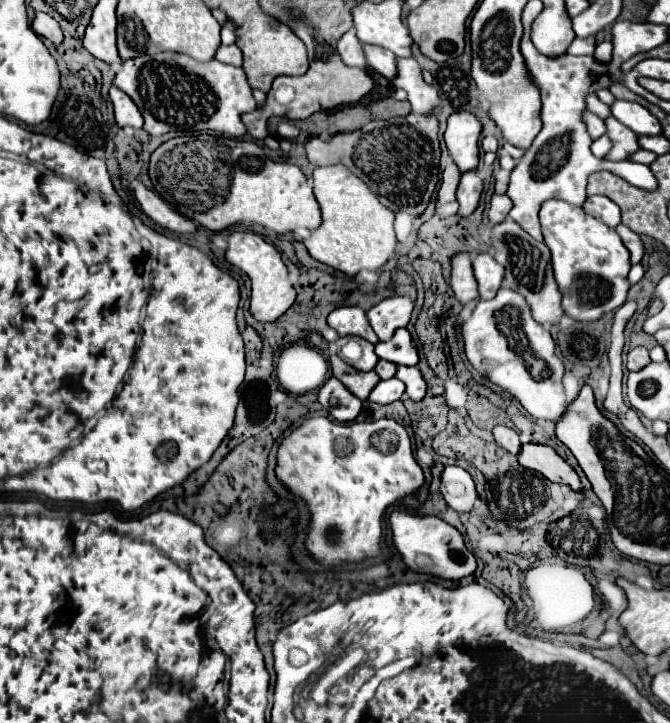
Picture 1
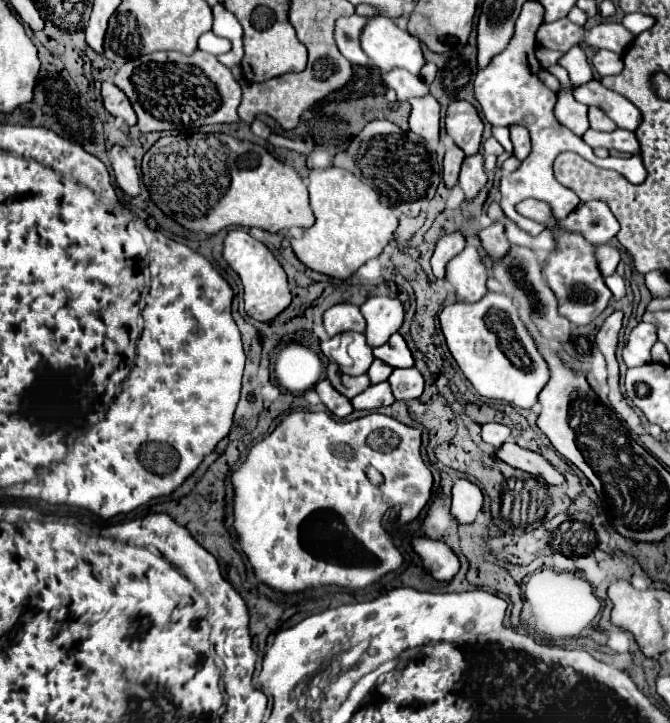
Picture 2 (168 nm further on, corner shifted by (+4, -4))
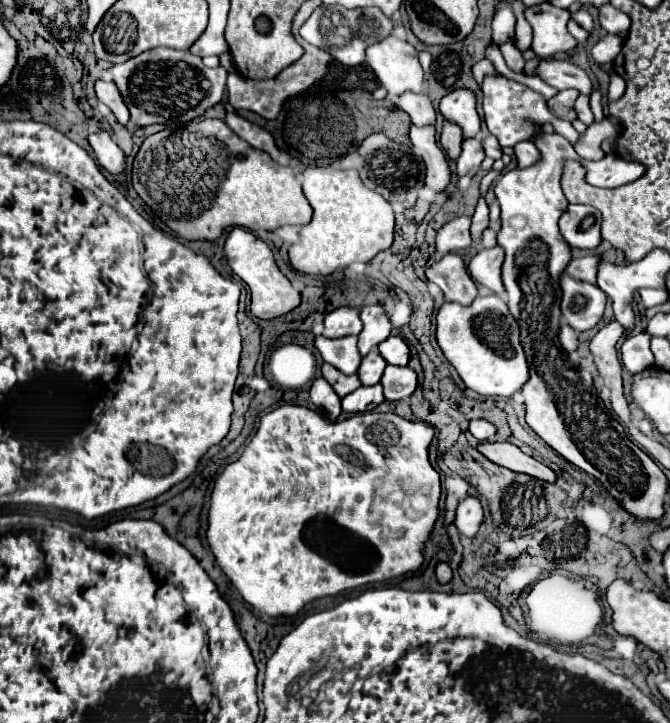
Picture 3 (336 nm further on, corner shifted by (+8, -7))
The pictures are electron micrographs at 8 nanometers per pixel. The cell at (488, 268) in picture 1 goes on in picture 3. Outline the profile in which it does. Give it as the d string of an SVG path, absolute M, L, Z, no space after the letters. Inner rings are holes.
M448 253L436 261L426 269L426 277L442 289L446 301L470 305L478 295L478 287L468 275L466 263L458 253Z

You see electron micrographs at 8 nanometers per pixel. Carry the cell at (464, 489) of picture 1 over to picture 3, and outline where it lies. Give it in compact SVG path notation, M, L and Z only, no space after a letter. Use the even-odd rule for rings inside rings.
M466 495L458 509L456 509L456 517L454 517L454 525L458 527L460 535L464 537L474 537L478 531L478 525L482 523L484 515L482 515L482 505L478 501L478 497Z

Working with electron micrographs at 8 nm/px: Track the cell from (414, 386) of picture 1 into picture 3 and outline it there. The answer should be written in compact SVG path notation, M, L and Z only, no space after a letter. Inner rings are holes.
M396 365L386 367L380 383L384 385L384 397L388 401L408 399L418 387L416 373L410 367L396 367Z

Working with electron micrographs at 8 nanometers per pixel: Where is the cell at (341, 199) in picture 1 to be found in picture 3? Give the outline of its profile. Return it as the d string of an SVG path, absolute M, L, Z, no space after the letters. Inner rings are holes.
M340 159L327 167L316 165L309 166L302 173L302 189L308 199L308 203L314 209L314 217L308 225L300 227L300 241L288 249L288 257L294 269L308 275L330 275L334 271L346 269L350 263L362 261L368 263L376 253L388 249L392 245L392 233L394 233L394 213L392 207L384 201L382 195L376 191L364 187L356 171L344 171L340 167Z

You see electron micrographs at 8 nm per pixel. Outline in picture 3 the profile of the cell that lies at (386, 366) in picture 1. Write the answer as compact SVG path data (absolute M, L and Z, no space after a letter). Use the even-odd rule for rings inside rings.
M372 349L364 359L362 359L362 365L360 365L360 369L358 369L358 377L360 377L360 381L362 381L362 385L376 385L378 381L380 381L380 377L382 377L382 373L384 373L384 367L386 367L386 363L384 363L384 359L380 357L380 353L378 353L378 349Z

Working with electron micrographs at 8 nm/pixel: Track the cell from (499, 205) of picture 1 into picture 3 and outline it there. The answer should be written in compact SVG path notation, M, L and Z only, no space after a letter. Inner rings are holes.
M496 245L496 247L490 247L490 249L478 251L470 259L468 271L470 271L470 275L476 283L490 287L494 293L502 293L504 291L502 277L500 277L502 263L504 263L504 249L500 245Z

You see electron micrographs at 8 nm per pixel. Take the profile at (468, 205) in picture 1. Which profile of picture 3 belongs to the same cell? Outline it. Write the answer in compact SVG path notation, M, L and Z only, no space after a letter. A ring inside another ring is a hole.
M466 139L462 143L462 153L456 159L456 173L458 177L470 175L474 177L478 171L478 165L484 161L484 149L480 145L480 139Z

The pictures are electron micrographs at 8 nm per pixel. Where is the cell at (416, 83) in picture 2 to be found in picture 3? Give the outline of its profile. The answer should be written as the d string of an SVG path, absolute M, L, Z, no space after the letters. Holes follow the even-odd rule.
M406 91L404 95L398 97L398 107L404 109L410 115L410 119L412 119L414 125L430 125L436 119L432 101L424 93L416 95L412 91Z

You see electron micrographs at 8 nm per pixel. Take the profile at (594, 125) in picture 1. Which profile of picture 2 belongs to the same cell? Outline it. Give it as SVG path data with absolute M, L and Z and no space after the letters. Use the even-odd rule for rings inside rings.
M556 64L556 66L548 68L548 70L560 80L560 86L562 86L562 90L558 92L556 106L554 106L554 116L556 116L556 120L558 120L562 126L566 126L568 130L572 130L576 136L582 136L582 134L590 128L588 116L586 116L588 108L586 108L584 104L580 104L580 102L574 100L574 96L572 96L572 92L570 92L572 82L570 82L568 72L566 72L564 68L560 68L560 66Z

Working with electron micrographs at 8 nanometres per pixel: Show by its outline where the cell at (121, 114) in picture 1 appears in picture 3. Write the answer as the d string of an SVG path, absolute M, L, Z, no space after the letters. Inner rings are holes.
M96 81L96 97L108 105L112 109L112 113L116 115L118 123L126 125L128 119L130 119L130 113L128 113L128 107L124 105L122 101L122 95L118 91L118 87L114 83L106 83L106 81Z

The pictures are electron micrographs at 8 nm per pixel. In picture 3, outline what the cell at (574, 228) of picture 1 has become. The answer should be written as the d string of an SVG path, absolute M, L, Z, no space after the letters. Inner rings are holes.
M568 273L560 275L562 289L562 319L578 333L592 329L604 315L606 293L598 285L570 279Z

